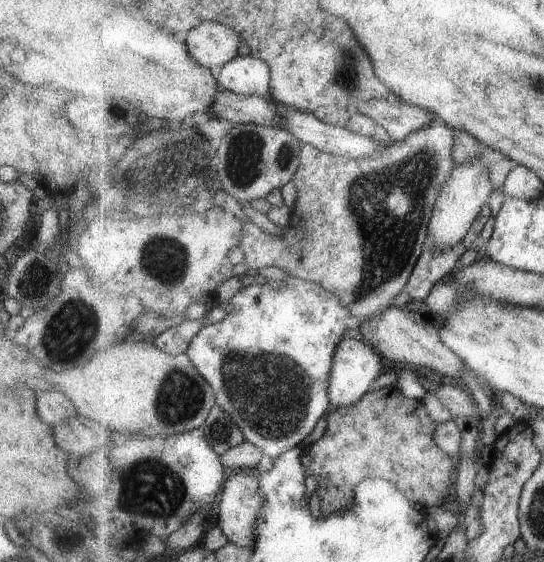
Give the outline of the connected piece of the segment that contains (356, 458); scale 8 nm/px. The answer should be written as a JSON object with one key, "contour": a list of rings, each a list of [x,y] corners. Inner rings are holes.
{"contour":[[[391,385],[368,393],[357,405],[332,408],[324,422],[329,424],[327,434],[315,443],[302,448],[301,464],[306,476],[317,478],[317,496],[323,502],[325,514],[331,514],[337,508],[341,508],[343,504],[341,498],[347,494],[351,496],[353,488],[365,478],[387,478],[395,482],[405,492],[409,502],[423,511],[431,506],[445,507],[445,504],[451,502],[457,464],[453,464],[453,458],[435,442],[435,428],[438,424],[435,420],[431,420],[421,399],[411,400],[407,396],[404,398],[403,394]]]}

